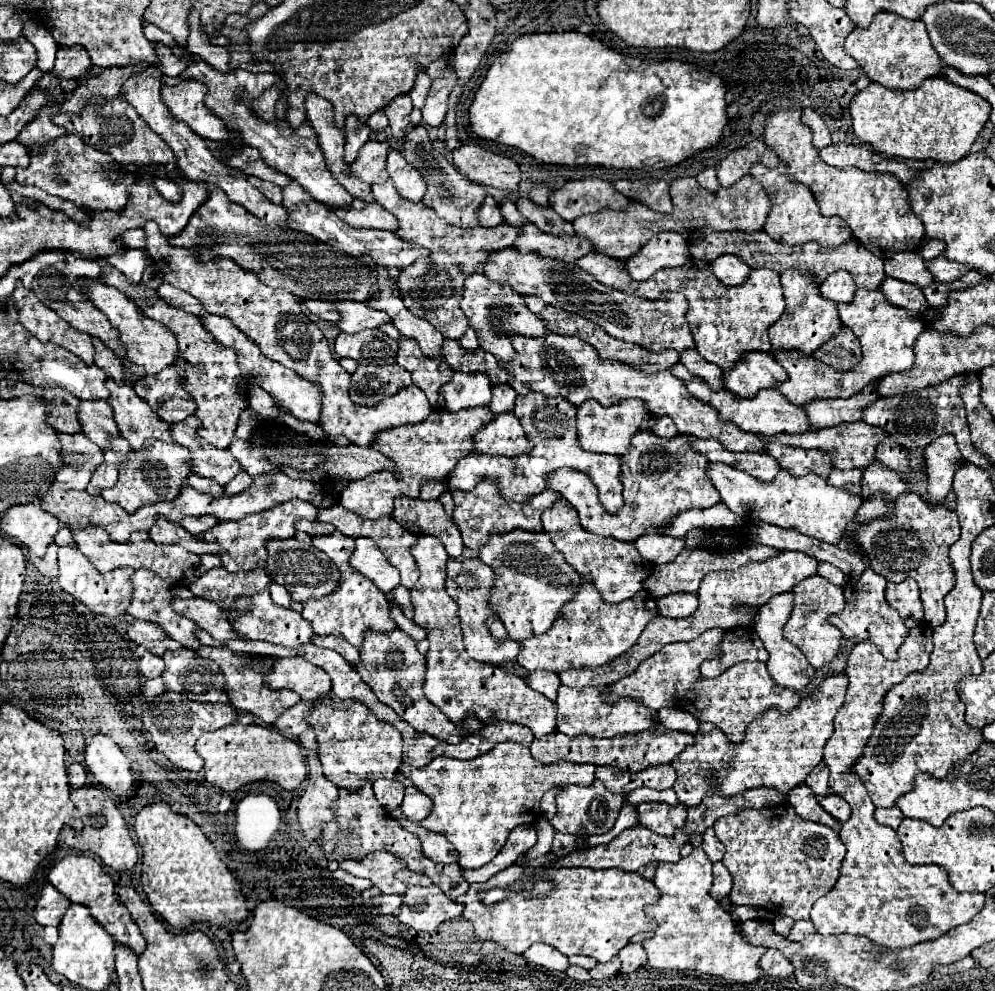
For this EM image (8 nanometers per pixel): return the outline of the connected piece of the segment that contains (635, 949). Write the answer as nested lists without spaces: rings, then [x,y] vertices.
[[[627,944],[621,952],[619,952],[619,960],[621,960],[621,972],[629,974],[635,972],[637,968],[647,964],[647,956],[645,956],[645,948],[641,944]]]

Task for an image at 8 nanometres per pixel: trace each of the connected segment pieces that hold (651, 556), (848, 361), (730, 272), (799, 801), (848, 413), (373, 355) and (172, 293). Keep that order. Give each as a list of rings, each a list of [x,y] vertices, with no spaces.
[[[645,534],[639,540],[635,540],[635,548],[639,554],[653,562],[671,562],[681,550],[683,550],[683,538],[671,538],[671,536],[661,536],[661,534]]]
[[[845,328],[835,336],[835,340],[825,342],[817,352],[813,352],[815,358],[831,364],[837,370],[851,368],[855,364],[855,358],[861,356],[861,344],[859,338],[853,334],[853,330]]]
[[[719,256],[711,262],[711,270],[717,276],[717,280],[727,286],[743,284],[743,280],[747,280],[751,272],[751,268],[747,268],[747,264],[739,260],[739,256]]]
[[[805,784],[793,788],[793,790],[787,794],[787,798],[789,798],[789,804],[795,808],[795,812],[797,812],[801,818],[811,820],[811,822],[825,824],[825,826],[833,828],[835,832],[839,832],[841,822],[835,820],[831,814],[827,814],[827,812],[819,806],[815,794],[813,794],[811,788],[807,788]]]
[[[867,384],[867,388],[857,392],[855,396],[835,400],[811,400],[811,404],[803,404],[803,410],[809,418],[811,428],[821,430],[827,426],[861,420],[861,410],[873,400],[877,400],[875,384]]]
[[[379,328],[359,334],[341,332],[335,338],[335,354],[353,358],[357,364],[391,364],[397,356],[397,342]]]
[[[164,282],[159,287],[157,295],[161,296],[161,298],[163,298],[167,303],[175,306],[176,308],[183,308],[183,310],[187,310],[187,312],[200,316],[207,314],[204,306],[197,298],[171,286],[167,282]]]

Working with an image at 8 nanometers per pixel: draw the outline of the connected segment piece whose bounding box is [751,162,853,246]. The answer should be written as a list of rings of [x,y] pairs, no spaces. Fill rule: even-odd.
[[[779,162],[777,168],[767,168],[763,164],[753,164],[751,174],[763,184],[769,200],[771,200],[771,212],[765,222],[765,232],[779,242],[785,244],[803,244],[809,240],[817,240],[823,246],[837,246],[849,238],[853,238],[851,228],[843,224],[837,216],[823,216],[819,212],[819,206],[815,204],[815,196],[811,196],[811,190],[805,184],[795,184],[793,180],[787,180],[787,164]]]

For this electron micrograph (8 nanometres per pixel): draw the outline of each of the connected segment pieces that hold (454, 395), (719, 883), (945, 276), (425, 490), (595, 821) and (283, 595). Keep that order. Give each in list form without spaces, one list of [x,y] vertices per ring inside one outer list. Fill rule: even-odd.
[[[455,372],[453,378],[439,388],[439,398],[445,400],[449,412],[461,408],[489,406],[491,402],[491,382],[487,374],[481,372]]]
[[[715,862],[713,864],[713,886],[711,886],[711,896],[715,900],[727,896],[731,890],[731,876],[729,872],[725,870],[725,866],[721,862]]]
[[[937,256],[935,260],[927,260],[927,268],[931,270],[935,282],[953,282],[955,278],[961,278],[971,270],[967,264],[945,260],[943,256]]]
[[[443,482],[443,484],[425,484],[423,488],[421,488],[421,494],[419,494],[419,498],[423,498],[423,500],[435,500],[435,498],[439,498],[439,494],[441,492],[445,492],[447,490],[447,482]]]
[[[595,780],[591,786],[567,784],[559,790],[555,800],[557,800],[557,814],[551,818],[551,824],[557,832],[569,832],[569,834],[605,834],[609,832],[623,806],[623,796],[609,792],[599,780]]]
[[[271,580],[271,598],[273,598],[275,604],[285,606],[285,608],[291,604],[291,596],[289,596],[289,592],[287,592],[281,584],[275,584],[275,580]]]

